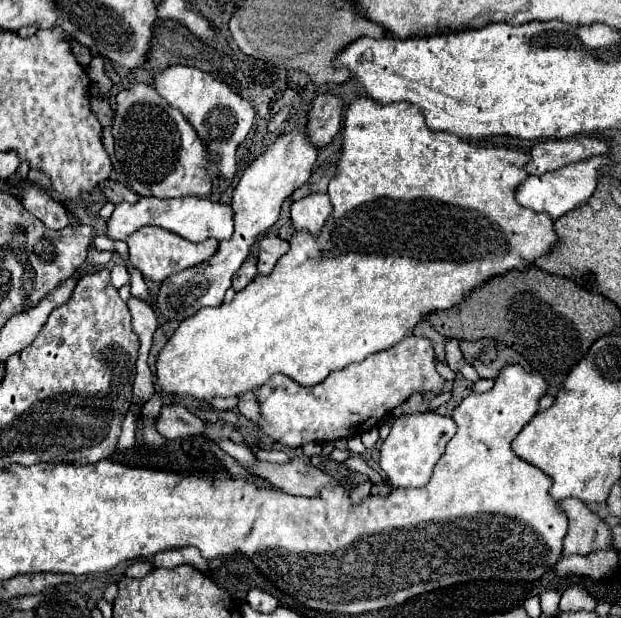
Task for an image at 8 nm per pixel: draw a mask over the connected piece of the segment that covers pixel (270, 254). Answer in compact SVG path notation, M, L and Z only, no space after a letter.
M265 235L259 241L259 253L257 253L257 269L261 275L271 273L277 259L289 249L289 243L277 235Z

